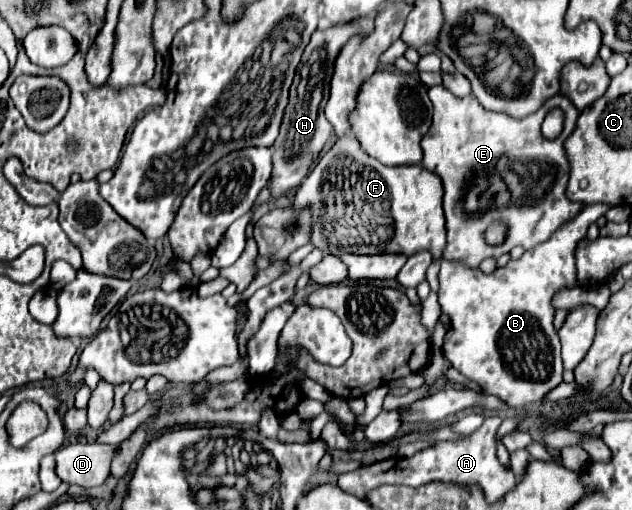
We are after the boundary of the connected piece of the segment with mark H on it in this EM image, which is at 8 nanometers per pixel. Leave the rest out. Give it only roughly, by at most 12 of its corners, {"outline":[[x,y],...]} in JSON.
{"outline":[[374,17],[314,31],[272,145],[272,195],[308,175],[330,139],[334,61]]}

